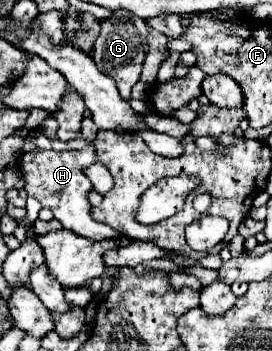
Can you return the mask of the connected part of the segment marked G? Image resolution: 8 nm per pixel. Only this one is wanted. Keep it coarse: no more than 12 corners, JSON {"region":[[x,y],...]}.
{"region":[[106,19],[92,57],[130,99],[148,23]]}

